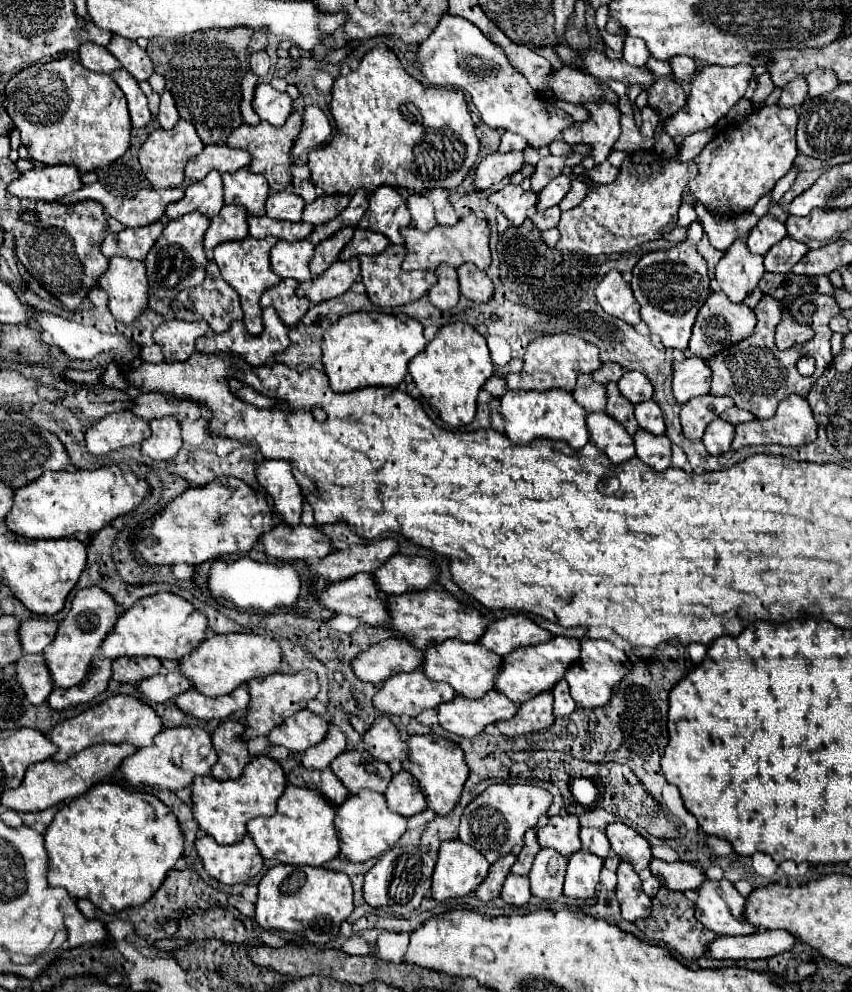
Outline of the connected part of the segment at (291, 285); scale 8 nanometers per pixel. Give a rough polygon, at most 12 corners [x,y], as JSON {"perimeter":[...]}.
{"perimeter":[[280,281],[262,293],[262,307],[274,307],[288,327],[310,301],[294,293],[298,281]]}

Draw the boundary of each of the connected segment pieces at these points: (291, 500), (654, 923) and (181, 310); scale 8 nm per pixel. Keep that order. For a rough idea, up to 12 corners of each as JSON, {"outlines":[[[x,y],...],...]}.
{"outlines":[[[286,461],[256,467],[282,523],[300,525],[304,499]],[[660,887],[638,929],[686,959],[718,937],[680,891]],[[214,259],[202,285],[172,301],[182,321],[204,319],[216,333],[242,319],[238,295]]]}

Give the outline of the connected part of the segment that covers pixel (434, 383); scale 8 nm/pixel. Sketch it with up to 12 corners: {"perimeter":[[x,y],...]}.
{"perimeter":[[456,321],[410,365],[452,427],[472,423],[492,377],[486,339]]}

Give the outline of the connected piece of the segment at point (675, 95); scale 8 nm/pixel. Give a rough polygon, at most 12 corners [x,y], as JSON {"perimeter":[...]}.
{"perimeter":[[658,77],[648,103],[662,117],[686,105],[686,93],[676,77]]}

